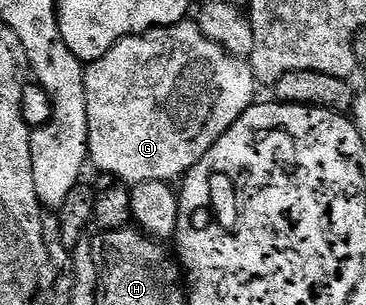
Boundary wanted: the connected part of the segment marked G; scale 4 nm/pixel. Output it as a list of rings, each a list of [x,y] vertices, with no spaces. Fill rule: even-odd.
[[[185,18],[179,24],[172,24],[169,28],[152,28],[149,32],[139,32],[137,36],[122,38],[103,58],[91,61],[85,67],[83,115],[86,117],[88,156],[91,163],[96,163],[98,171],[109,172],[110,175],[117,176],[117,181],[128,186],[150,183],[155,180],[176,182],[212,149],[214,142],[218,142],[218,138],[222,138],[222,134],[226,134],[226,130],[230,130],[228,122],[234,118],[234,114],[226,112],[228,104],[224,104],[224,112],[222,112],[224,116],[218,116],[218,114],[214,114],[214,110],[208,112],[208,108],[212,104],[206,106],[206,100],[204,100],[204,39],[206,37],[208,36],[204,33],[203,27],[197,21],[195,24],[192,18]]]

